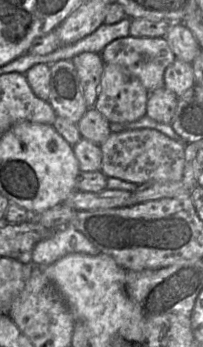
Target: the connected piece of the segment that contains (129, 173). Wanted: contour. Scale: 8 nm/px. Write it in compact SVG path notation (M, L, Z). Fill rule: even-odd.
M138 129L111 133L100 145L102 151L101 171L107 178L118 178L141 185L148 181L177 182L183 176L185 145L153 129Z

